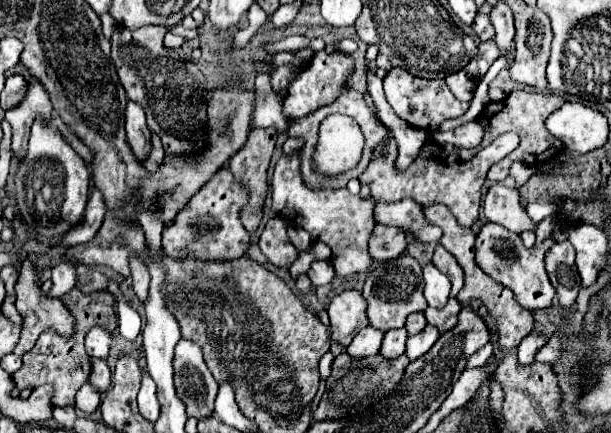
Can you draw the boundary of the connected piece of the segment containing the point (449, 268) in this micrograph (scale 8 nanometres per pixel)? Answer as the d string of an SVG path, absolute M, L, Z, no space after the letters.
M438 246L436 252L434 252L434 258L432 258L432 264L450 278L450 282L452 282L452 294L450 296L456 298L456 294L464 286L464 270L456 262L456 258L452 254L448 254L448 250L444 250L442 246Z

